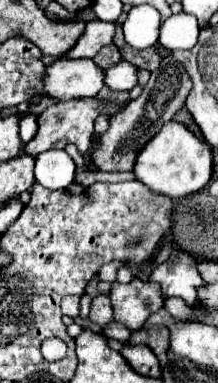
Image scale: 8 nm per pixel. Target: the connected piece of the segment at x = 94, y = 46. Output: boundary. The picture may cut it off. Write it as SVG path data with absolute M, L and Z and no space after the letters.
M88 21L84 35L76 41L76 45L66 53L68 59L84 59L84 57L94 57L104 45L110 45L116 33L118 21Z

